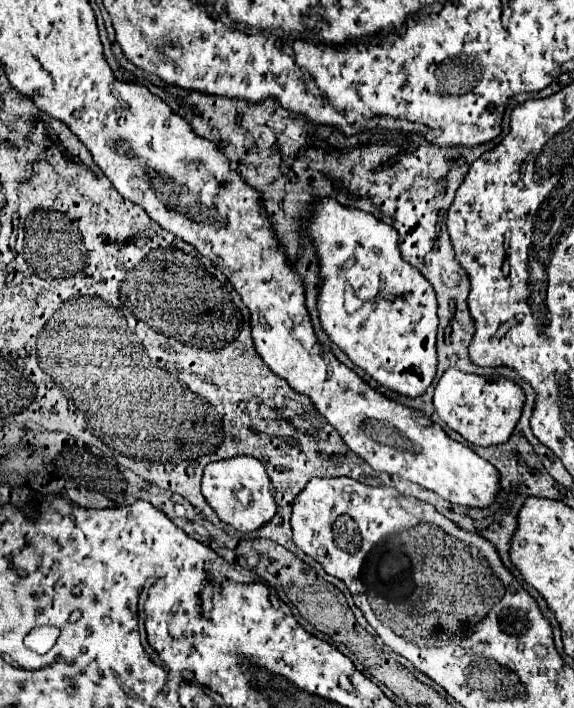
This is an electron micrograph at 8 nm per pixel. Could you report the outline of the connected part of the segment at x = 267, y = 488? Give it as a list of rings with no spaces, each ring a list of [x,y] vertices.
[[[233,456],[227,460],[207,464],[201,480],[201,492],[207,504],[215,510],[215,514],[225,524],[241,532],[257,530],[261,524],[271,520],[271,516],[275,516],[271,480],[265,474],[265,466],[253,456]]]

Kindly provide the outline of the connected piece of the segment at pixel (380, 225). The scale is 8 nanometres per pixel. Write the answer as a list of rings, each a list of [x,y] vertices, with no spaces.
[[[317,198],[311,204],[311,216],[299,222],[299,232],[303,230],[309,232],[319,262],[317,310],[323,332],[381,386],[409,398],[421,396],[431,386],[437,368],[437,300],[425,276],[401,258],[399,234],[373,214],[347,208],[333,198]]]

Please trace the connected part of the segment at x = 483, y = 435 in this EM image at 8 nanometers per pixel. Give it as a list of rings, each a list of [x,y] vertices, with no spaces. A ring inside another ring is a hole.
[[[447,370],[435,388],[435,410],[439,418],[467,442],[479,446],[503,444],[521,416],[523,402],[525,396],[521,388],[501,376],[485,378],[477,374],[463,374],[459,370]]]

